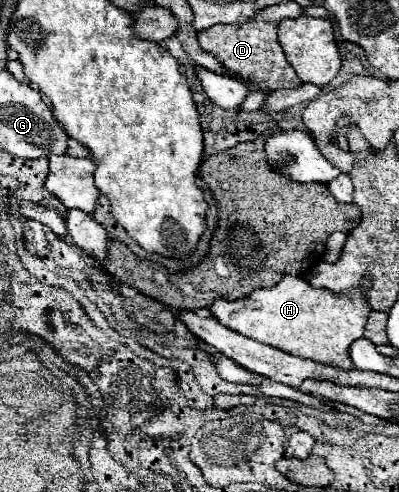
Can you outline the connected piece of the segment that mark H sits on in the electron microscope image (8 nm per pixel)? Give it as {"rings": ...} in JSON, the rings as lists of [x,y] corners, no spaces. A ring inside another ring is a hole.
{"rings":[[[285,274],[277,286],[255,290],[245,298],[215,300],[209,310],[217,322],[247,338],[339,370],[353,368],[349,346],[363,336],[363,326],[371,312],[363,296],[357,292],[337,294],[327,288],[313,288],[303,278],[291,274]]]}

